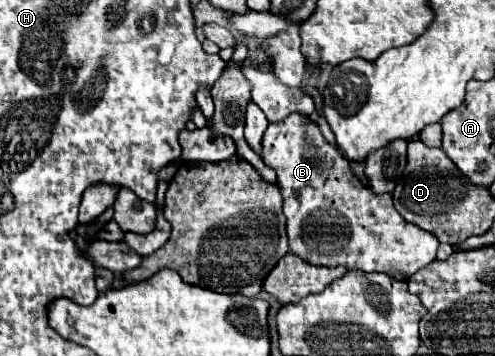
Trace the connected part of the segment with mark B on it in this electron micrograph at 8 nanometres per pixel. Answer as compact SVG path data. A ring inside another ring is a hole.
M300 113L288 115L282 123L270 123L264 131L264 149L262 161L276 171L278 183L284 197L284 215L288 219L286 231L290 241L290 251L300 259L316 267L338 267L360 269L360 271L380 271L390 275L396 281L408 281L418 269L426 267L436 259L440 241L432 233L424 233L420 227L404 221L392 205L392 195L376 195L368 185L362 185L360 179L352 173L350 163L344 161L344 155L330 143L324 141L318 125L304 119Z

